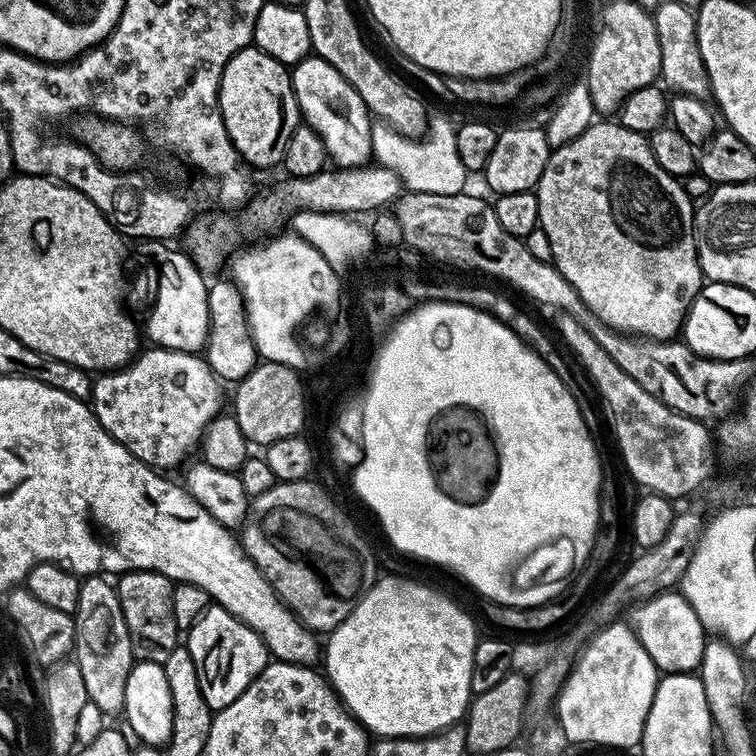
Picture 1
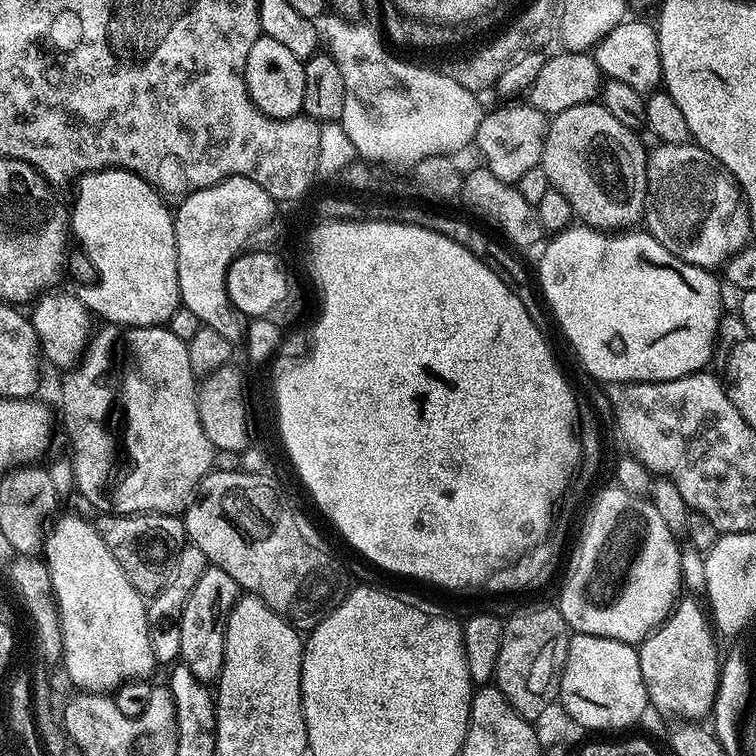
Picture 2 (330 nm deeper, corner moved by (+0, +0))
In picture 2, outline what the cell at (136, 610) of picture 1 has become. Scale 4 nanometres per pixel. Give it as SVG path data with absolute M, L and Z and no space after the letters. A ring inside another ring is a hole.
M100 514L95 517L94 523L102 542L106 542L110 554L114 554L114 562L118 562L118 566L122 566L122 574L130 578L130 586L134 586L134 590L138 590L145 598L157 596L162 586L170 582L176 559L185 543L186 533L183 519L179 515Z

